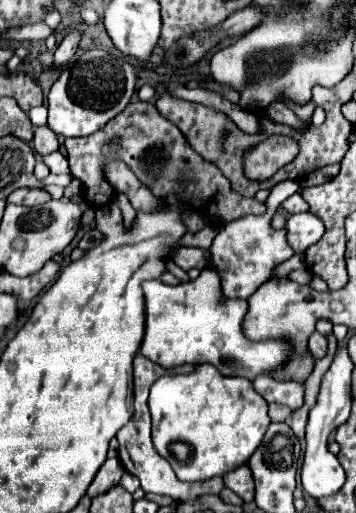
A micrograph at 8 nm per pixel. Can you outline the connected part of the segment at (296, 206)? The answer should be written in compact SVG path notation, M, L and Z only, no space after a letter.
M296 192L296 194L292 194L290 198L286 198L284 202L282 202L282 208L286 210L286 212L290 212L290 214L296 214L296 212L308 212L308 204L304 202L304 198L300 196L300 192Z

